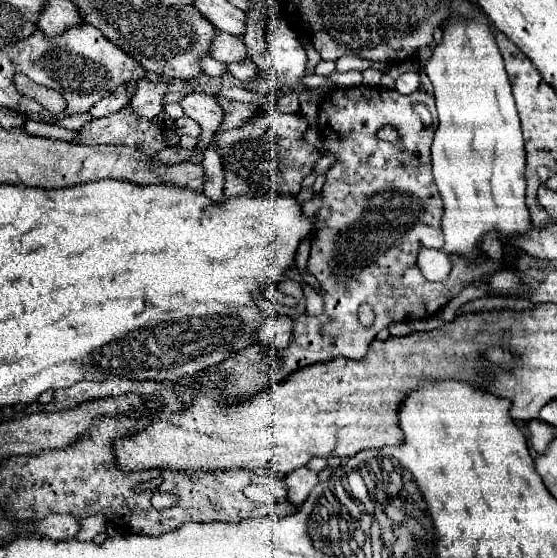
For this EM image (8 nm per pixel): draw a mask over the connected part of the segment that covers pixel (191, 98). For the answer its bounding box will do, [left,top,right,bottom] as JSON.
[180,93,224,163]

